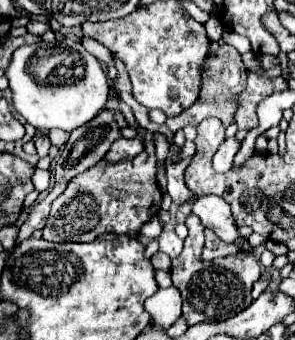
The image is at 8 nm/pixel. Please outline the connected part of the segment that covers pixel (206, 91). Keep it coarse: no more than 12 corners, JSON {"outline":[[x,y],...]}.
{"outline":[[230,45],[204,61],[198,101],[168,117],[172,133],[208,117],[232,123],[246,67]]}

